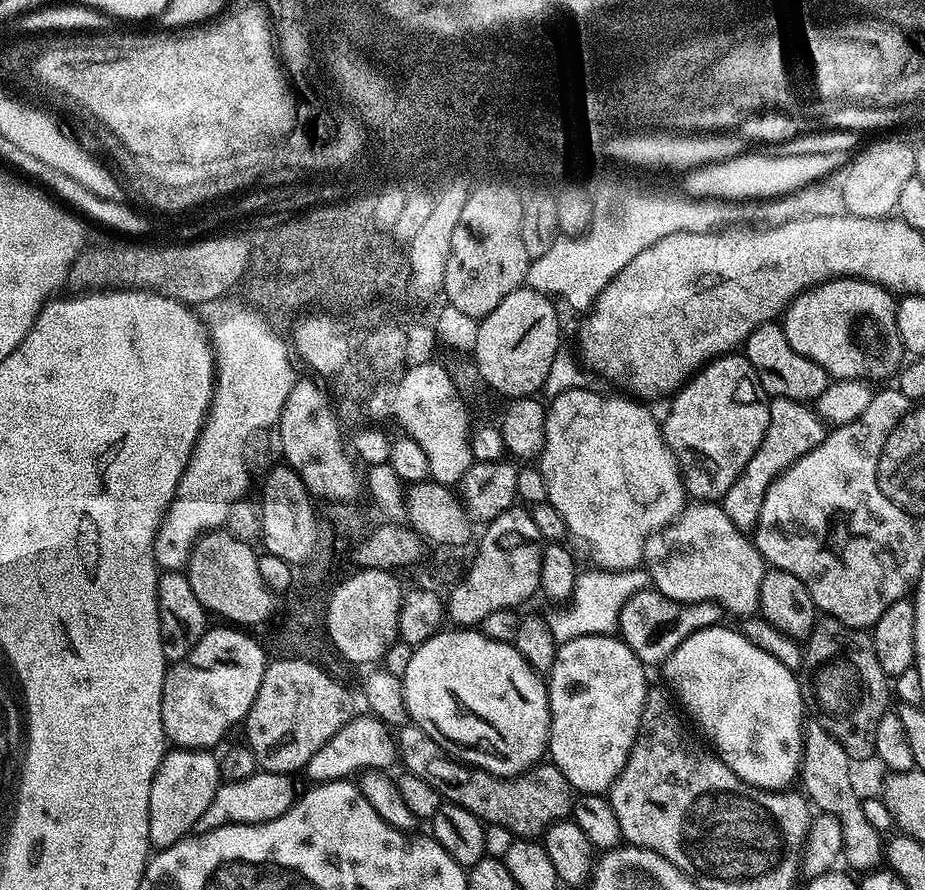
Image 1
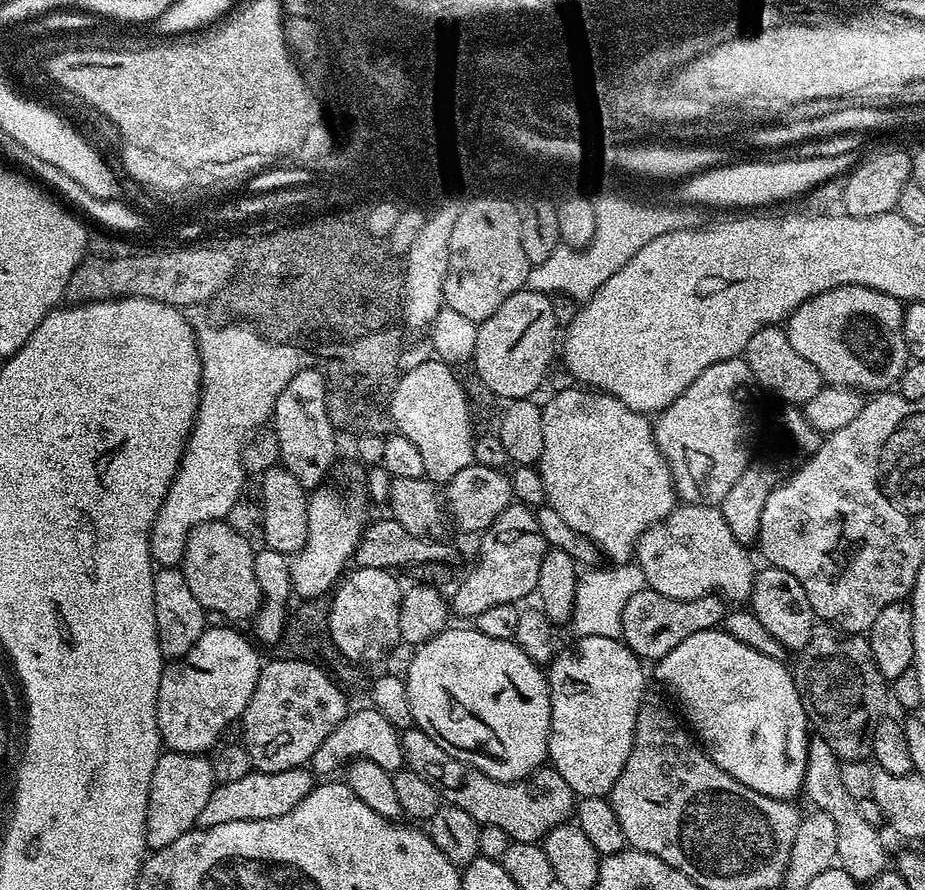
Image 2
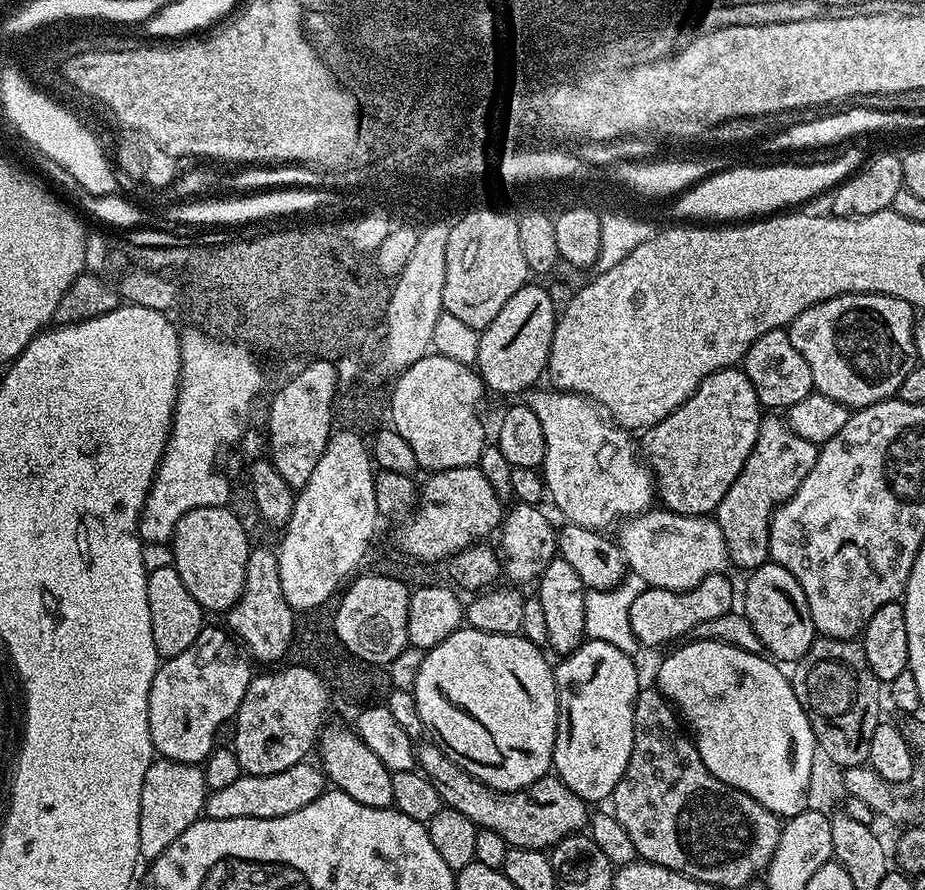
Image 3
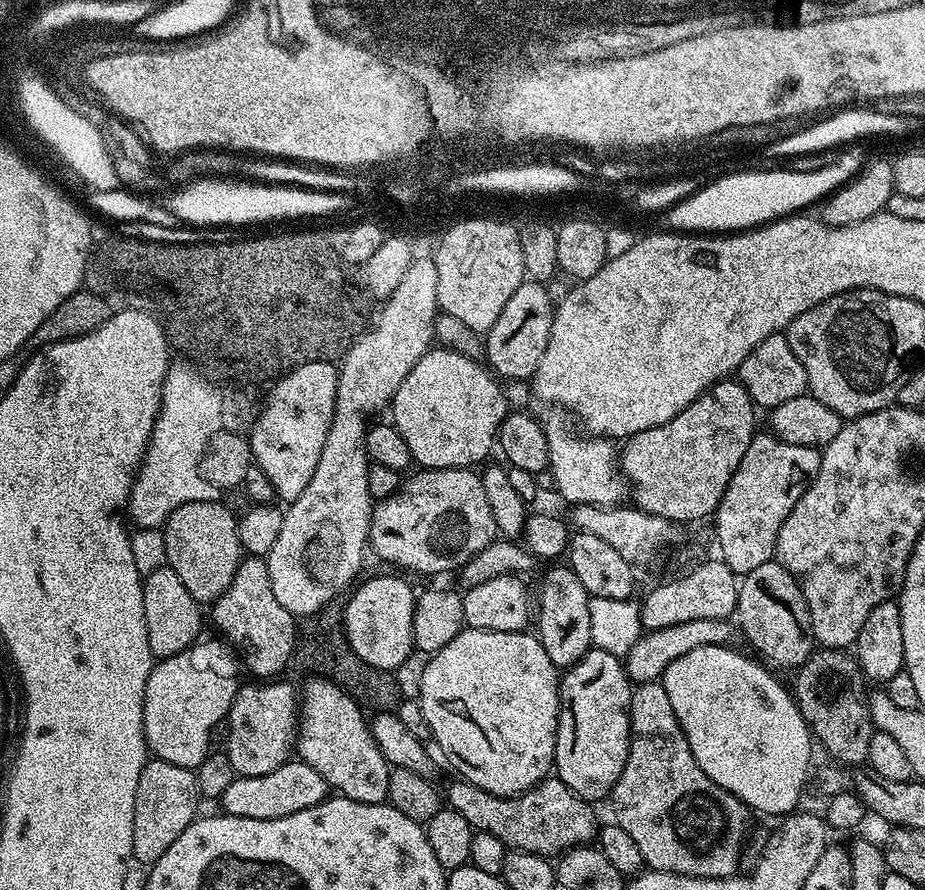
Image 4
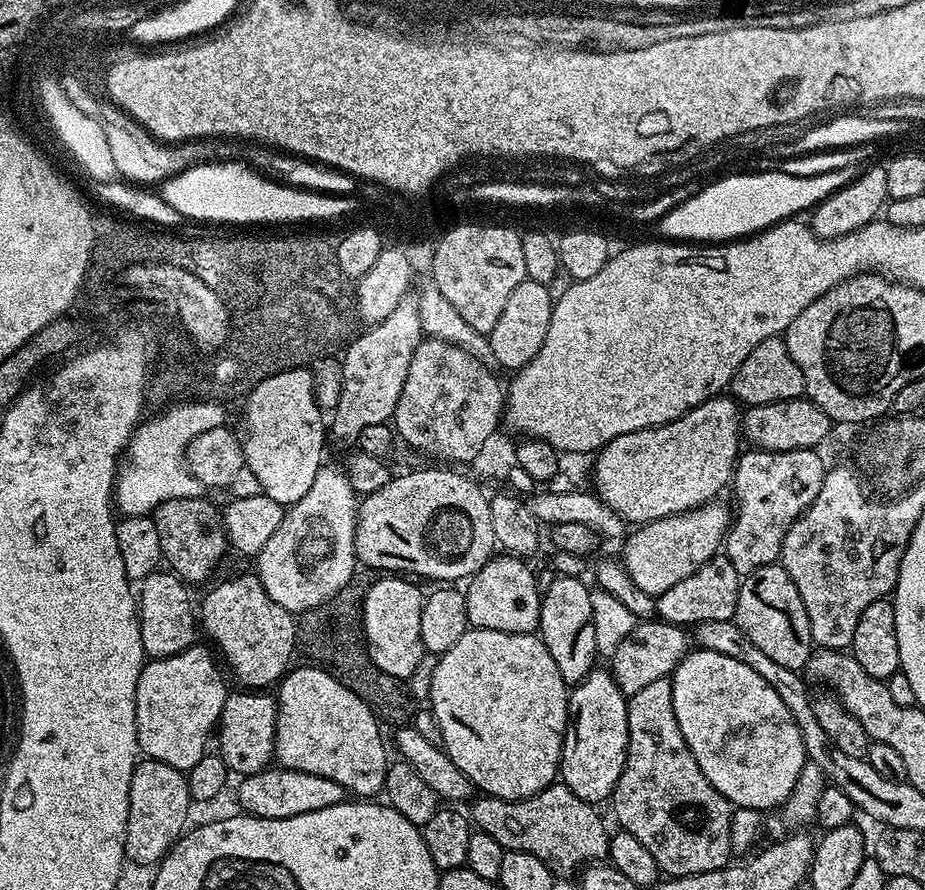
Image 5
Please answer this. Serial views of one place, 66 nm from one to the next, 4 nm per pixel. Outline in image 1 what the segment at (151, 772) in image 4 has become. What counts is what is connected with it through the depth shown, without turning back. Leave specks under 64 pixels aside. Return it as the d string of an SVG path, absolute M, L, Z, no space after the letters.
M173 747L165 751L162 762L154 774L154 782L150 782L150 834L148 843L153 849L169 848L174 842L184 839L195 829L198 818L202 818L206 806L214 802L214 794L220 789L222 777L220 775L220 761L211 751L203 748L178 748Z

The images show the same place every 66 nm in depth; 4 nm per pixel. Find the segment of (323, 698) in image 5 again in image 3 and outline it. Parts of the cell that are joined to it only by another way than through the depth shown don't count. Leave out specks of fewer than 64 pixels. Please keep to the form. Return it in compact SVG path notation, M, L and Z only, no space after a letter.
M329 723L318 737L318 756L320 752L319 767L325 777L332 780L339 791L350 794L354 802L362 802L362 806L374 806L375 808L393 807L394 786L392 785L392 773L382 762L378 762L378 757L374 755L374 750L358 738L358 734L351 727L343 728L340 724Z

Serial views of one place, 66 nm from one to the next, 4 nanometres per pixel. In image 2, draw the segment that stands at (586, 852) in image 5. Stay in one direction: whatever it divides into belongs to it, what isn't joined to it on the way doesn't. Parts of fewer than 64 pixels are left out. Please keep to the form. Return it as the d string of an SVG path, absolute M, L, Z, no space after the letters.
M411 727L403 733L404 763L414 774L422 774L434 790L438 790L441 801L466 810L477 824L499 826L517 844L540 844L550 830L559 824L567 824L576 810L576 793L566 786L566 778L551 766L541 767L525 780L502 782L479 772L458 758L450 758L434 738L430 738L418 727Z

